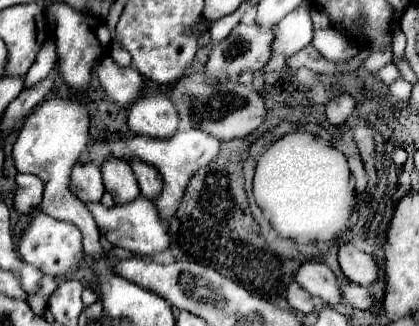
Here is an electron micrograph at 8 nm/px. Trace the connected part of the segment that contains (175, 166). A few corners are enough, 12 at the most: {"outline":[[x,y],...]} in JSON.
{"outline":[[203,130],[171,138],[133,136],[95,142],[87,156],[139,158],[159,170],[163,190],[153,198],[167,222],[195,170],[219,152]]}

